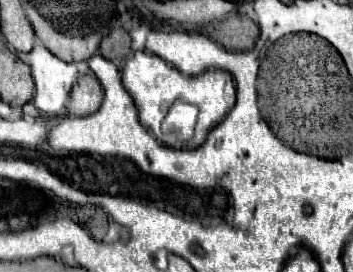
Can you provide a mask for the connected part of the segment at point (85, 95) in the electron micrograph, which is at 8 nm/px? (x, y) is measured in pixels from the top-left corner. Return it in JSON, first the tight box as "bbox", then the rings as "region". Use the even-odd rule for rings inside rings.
{"bbox":[67,75,103,117],"region":[[[83,75],[71,89],[67,113],[73,117],[91,115],[99,109],[101,101],[103,101],[103,89],[99,79],[95,75]]]}

